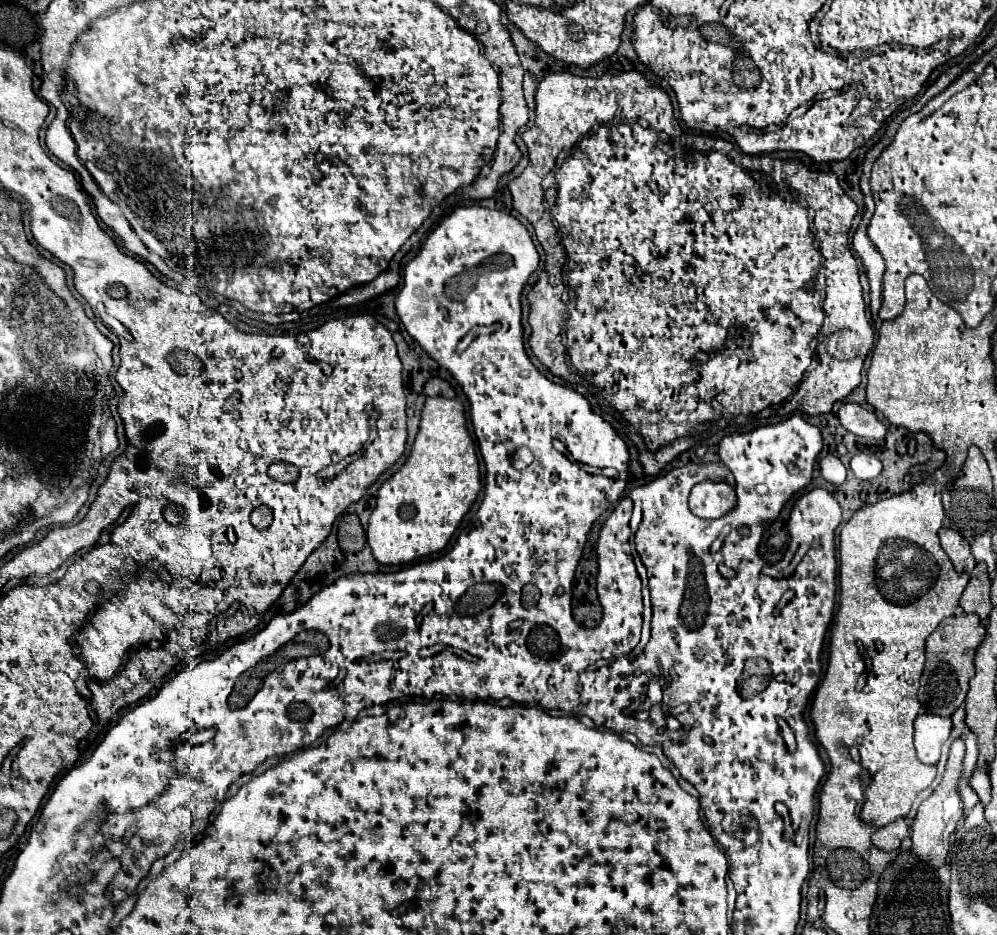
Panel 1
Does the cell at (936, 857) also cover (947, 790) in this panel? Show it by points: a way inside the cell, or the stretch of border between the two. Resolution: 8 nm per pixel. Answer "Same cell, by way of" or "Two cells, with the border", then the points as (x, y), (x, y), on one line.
Same cell, by way of (939, 842), (938, 803)

